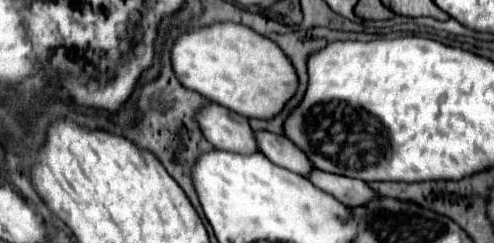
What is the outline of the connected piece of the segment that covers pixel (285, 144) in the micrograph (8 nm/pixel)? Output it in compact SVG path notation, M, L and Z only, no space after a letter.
M254 131L254 139L258 143L258 151L264 153L272 163L284 169L292 169L298 175L308 175L312 171L312 163L308 163L308 157L284 135Z

